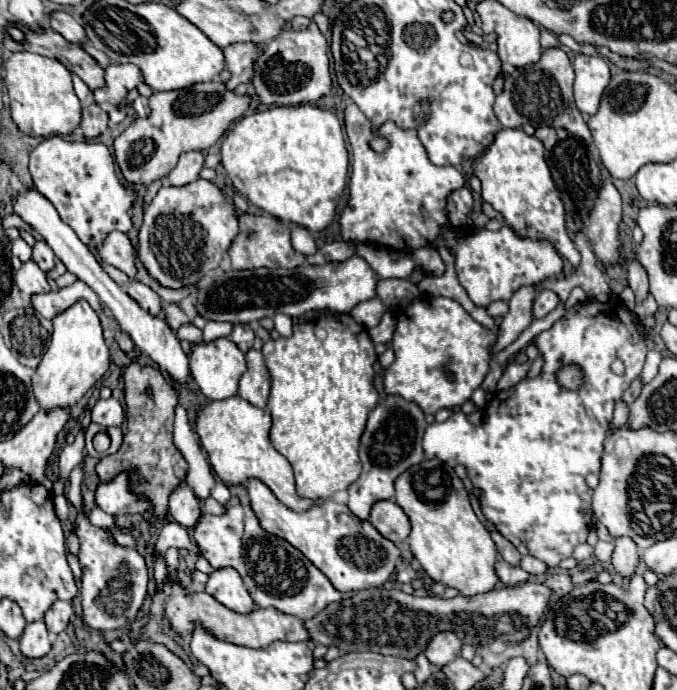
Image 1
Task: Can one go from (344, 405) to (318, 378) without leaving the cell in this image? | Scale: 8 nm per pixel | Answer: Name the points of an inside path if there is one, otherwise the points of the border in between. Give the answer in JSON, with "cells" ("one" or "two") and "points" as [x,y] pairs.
{"cells":"one","points":[[340,409],[323,420],[315,403],[320,386]]}

